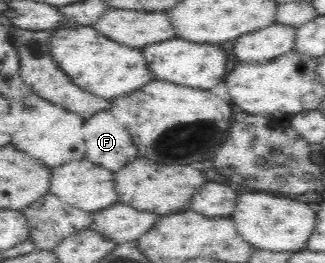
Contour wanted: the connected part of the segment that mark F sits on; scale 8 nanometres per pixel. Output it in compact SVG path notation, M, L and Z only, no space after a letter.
M101 111L85 121L84 143L85 159L111 172L137 157L137 149L133 147L129 133L109 111Z

